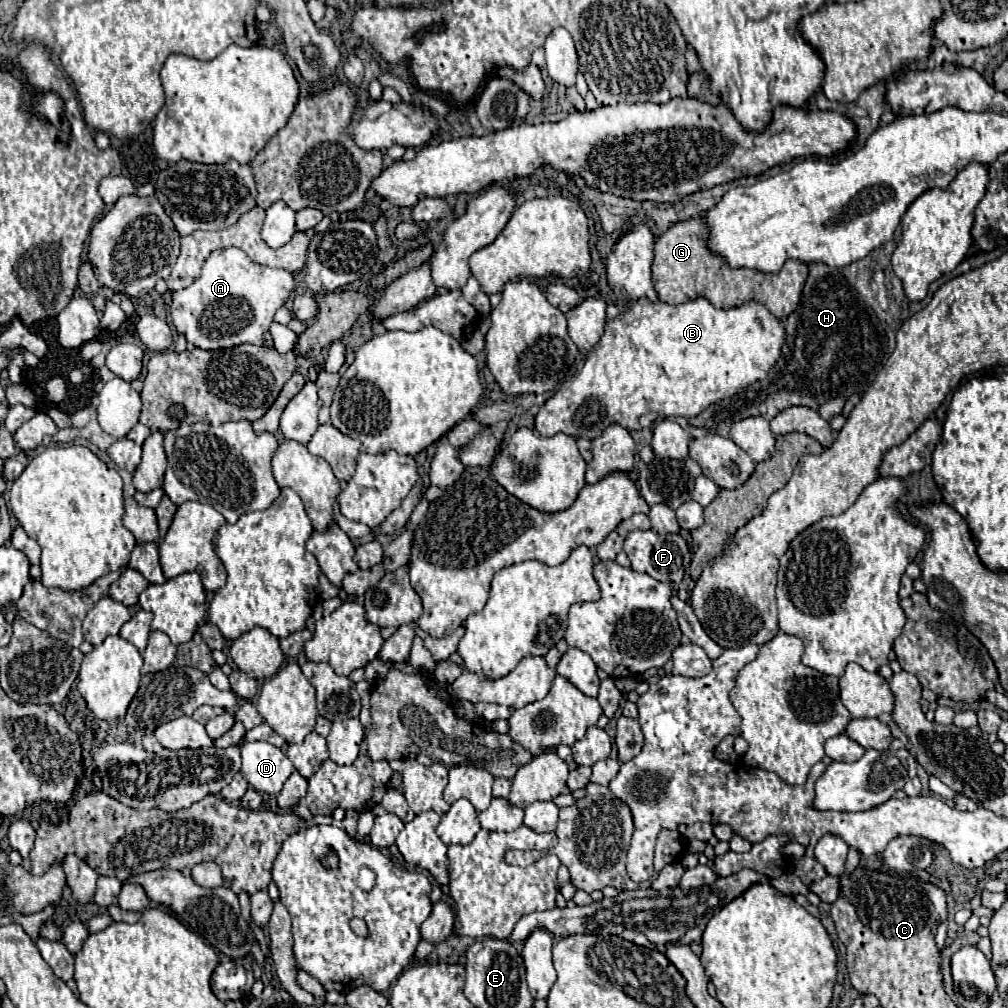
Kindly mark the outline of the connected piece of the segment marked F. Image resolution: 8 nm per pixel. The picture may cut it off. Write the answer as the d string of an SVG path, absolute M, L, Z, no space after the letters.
M635 529L625 537L623 551L627 553L631 567L637 573L647 573L653 579L659 579L663 583L681 583L685 565L689 559L689 545L687 539L681 533L667 533L667 535L657 535L653 531L641 531Z

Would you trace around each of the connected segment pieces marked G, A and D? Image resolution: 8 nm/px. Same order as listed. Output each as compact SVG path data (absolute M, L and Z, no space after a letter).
M687 219L669 227L655 241L655 261L653 261L653 283L661 301L679 305L697 295L705 295L715 307L729 309L745 301L761 301L775 317L787 319L797 309L809 267L803 261L785 261L779 273L761 273L755 269L733 269L727 261L715 253L709 243L709 227L705 219Z
M217 249L205 259L201 267L201 277L189 287L173 293L171 321L175 329L187 337L187 343L199 349L225 349L241 343L263 345L263 333L269 329L275 311L285 305L285 301L293 295L293 291L295 283L291 273L257 265L241 249Z
M249 741L241 745L243 767L241 775L259 793L275 795L281 791L283 783L295 771L293 763L283 755L281 749L267 741Z

